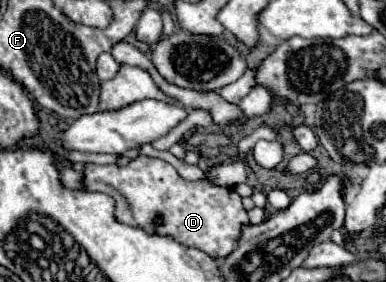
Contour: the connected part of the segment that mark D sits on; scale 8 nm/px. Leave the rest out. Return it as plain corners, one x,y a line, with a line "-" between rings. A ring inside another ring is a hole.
138,156
124,168
86,164
84,176
84,182
102,180
118,188
128,198
138,226
150,234
168,234
186,246
206,252
212,258
224,258
224,254
230,254
236,246
236,238
240,236
240,226
248,222
242,198
234,188
218,186
206,178
188,182
174,170
172,164
158,158

